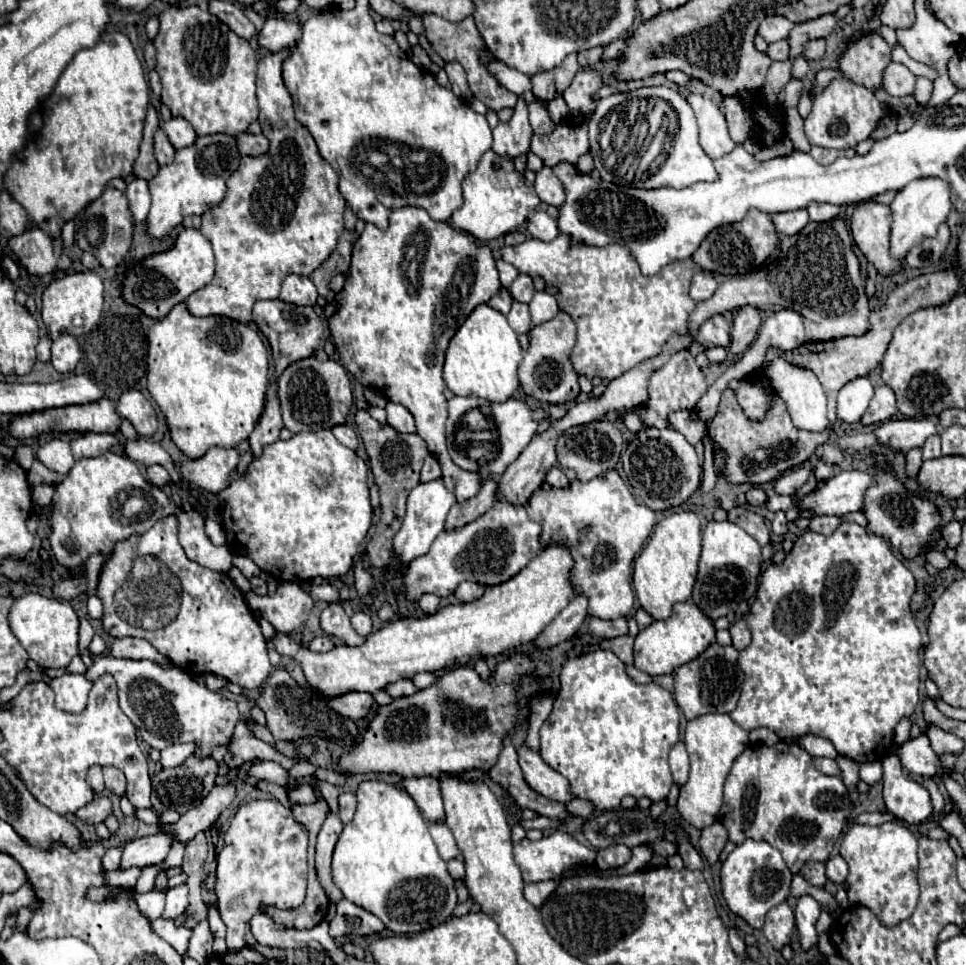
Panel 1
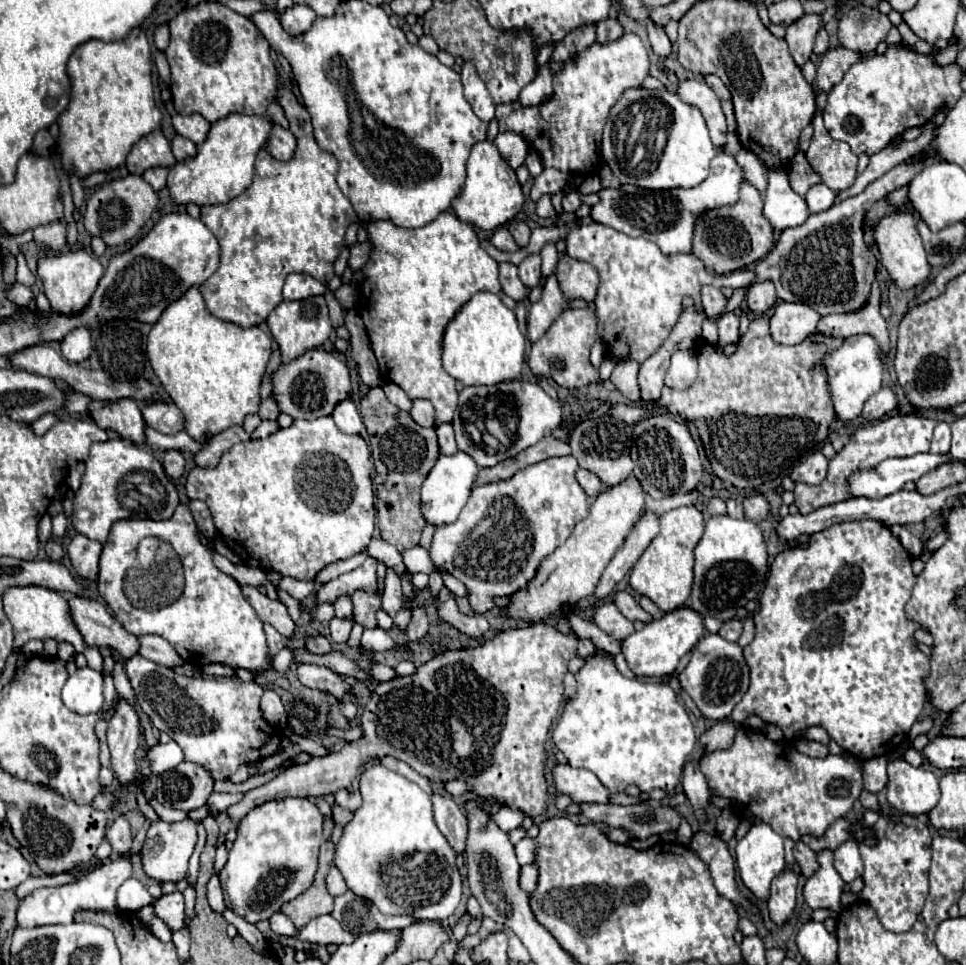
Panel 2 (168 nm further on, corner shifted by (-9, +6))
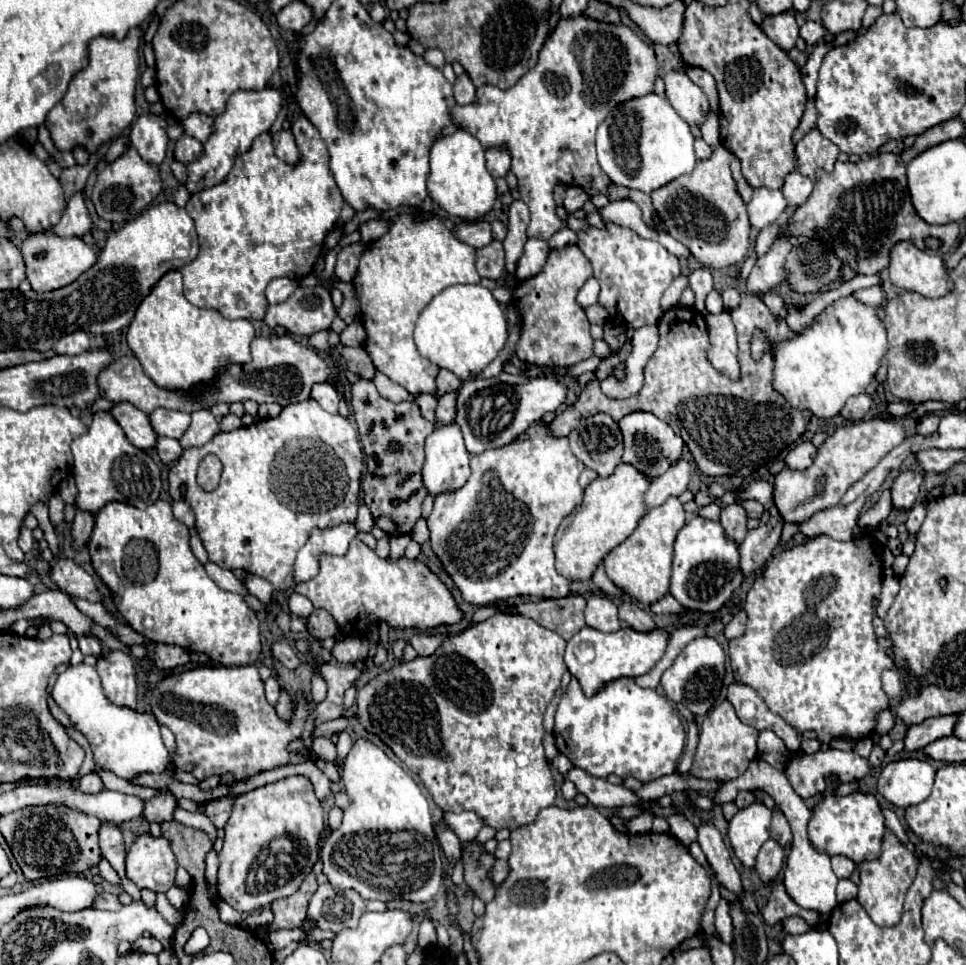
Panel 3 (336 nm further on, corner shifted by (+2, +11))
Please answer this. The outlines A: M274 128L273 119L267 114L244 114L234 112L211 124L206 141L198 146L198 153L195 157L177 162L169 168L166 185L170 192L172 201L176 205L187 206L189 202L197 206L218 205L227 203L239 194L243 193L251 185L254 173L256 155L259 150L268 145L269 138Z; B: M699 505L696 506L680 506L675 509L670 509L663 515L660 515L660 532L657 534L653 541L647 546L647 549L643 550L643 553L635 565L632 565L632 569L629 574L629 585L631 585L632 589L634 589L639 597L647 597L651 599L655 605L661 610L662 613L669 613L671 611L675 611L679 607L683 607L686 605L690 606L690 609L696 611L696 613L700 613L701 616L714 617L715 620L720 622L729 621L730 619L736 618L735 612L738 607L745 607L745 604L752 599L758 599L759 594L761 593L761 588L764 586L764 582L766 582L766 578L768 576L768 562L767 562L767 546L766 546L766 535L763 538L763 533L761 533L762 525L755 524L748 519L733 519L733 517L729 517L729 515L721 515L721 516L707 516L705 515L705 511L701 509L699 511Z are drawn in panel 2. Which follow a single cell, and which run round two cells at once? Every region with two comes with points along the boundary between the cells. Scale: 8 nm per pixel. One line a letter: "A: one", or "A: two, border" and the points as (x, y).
A: one
B: two, border (706, 517), (702, 534), (692, 549), (693, 578), (690, 587), (689, 604)

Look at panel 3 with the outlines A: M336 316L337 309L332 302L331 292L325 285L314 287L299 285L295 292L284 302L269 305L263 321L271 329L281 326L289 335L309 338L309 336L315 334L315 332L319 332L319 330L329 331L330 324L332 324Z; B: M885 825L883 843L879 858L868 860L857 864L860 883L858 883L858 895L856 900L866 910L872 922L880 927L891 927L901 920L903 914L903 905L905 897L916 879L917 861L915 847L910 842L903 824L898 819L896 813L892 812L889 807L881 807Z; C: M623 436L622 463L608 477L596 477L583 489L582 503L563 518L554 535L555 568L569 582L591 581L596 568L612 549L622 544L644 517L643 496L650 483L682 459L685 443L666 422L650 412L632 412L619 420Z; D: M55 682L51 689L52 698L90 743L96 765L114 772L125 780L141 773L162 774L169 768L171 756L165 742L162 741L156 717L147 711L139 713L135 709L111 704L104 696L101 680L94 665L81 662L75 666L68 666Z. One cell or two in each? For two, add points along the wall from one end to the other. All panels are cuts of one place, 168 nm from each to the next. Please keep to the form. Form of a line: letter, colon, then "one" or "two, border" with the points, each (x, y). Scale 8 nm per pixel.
A: one
B: two, border (887, 829), (900, 840), (913, 851)
C: two, border (622, 463), (630, 463), (651, 480)
D: one

